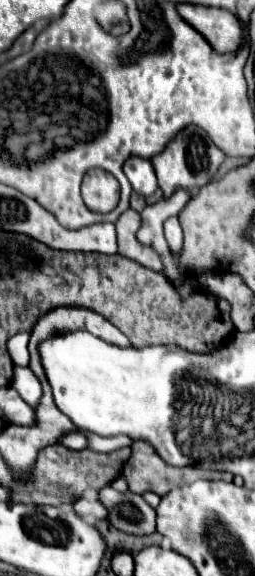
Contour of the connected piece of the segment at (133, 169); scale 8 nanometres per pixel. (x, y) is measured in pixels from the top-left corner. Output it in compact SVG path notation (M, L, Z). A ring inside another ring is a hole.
M129 157L123 165L123 173L127 175L133 189L143 197L149 197L157 189L157 177L149 159Z

